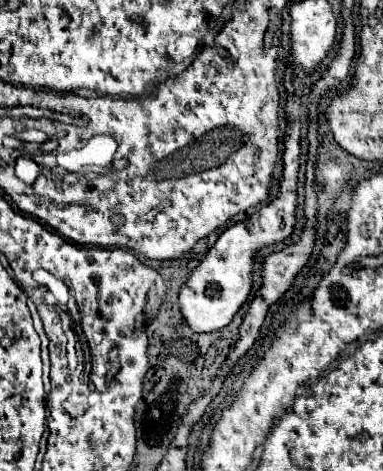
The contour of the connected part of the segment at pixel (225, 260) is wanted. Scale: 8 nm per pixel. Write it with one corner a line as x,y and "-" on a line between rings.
292,93
292,99
286,105
288,129
284,137
284,179
280,181
280,195
270,205
262,207
258,213
248,217
244,223
228,227
216,241
216,245
206,253
200,267
190,275
186,285
180,289
180,307
182,315
188,321
192,331
216,331
226,327
234,315
240,311
244,301
252,291
252,273
254,259
260,249
280,243
292,235
296,225
296,207
298,207
298,169
300,169
300,99

